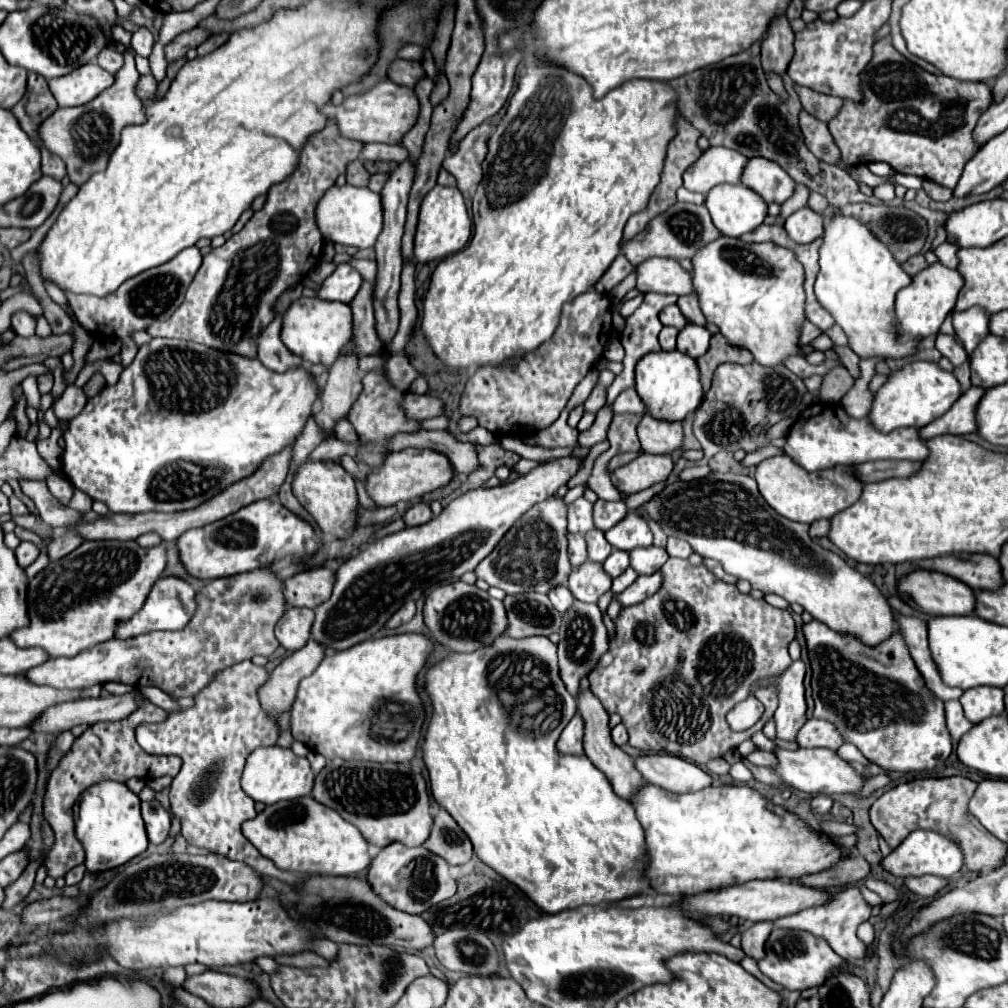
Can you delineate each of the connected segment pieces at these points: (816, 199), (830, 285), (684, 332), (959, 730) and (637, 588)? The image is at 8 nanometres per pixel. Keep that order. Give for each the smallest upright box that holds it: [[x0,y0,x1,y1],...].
[[808,192,828,212],[816,212,920,360],[676,324,710,358],[946,700,972,744],[616,572,664,606]]

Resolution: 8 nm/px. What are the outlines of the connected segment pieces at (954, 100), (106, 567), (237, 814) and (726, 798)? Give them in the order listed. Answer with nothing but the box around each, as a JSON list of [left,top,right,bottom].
[[828,36,992,188],[10,540,166,658],[136,660,286,880],[632,754,852,896]]

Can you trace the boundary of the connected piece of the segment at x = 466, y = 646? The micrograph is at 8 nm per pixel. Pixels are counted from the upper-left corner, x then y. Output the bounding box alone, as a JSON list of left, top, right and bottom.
[424,580,508,652]

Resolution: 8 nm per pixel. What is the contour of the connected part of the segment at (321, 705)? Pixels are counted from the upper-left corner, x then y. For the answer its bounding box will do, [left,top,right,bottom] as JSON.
[292,634,434,762]

